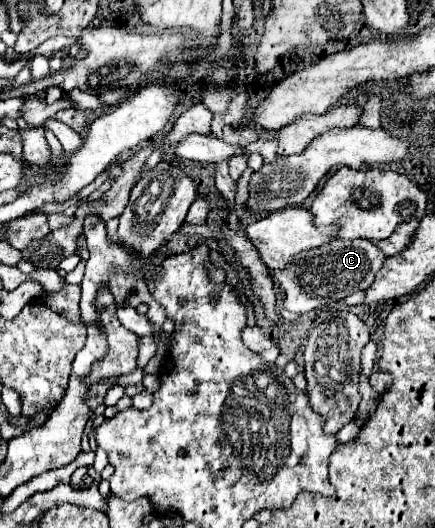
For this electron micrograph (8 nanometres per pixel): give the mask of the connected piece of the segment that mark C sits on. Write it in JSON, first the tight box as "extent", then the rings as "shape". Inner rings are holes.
{"extent":[275,240,387,314],"shape":[[[333,240],[321,248],[301,252],[289,268],[275,270],[275,280],[283,292],[285,308],[295,314],[303,314],[315,310],[319,304],[331,304],[353,292],[367,290],[385,260],[387,256],[371,240]]]}

